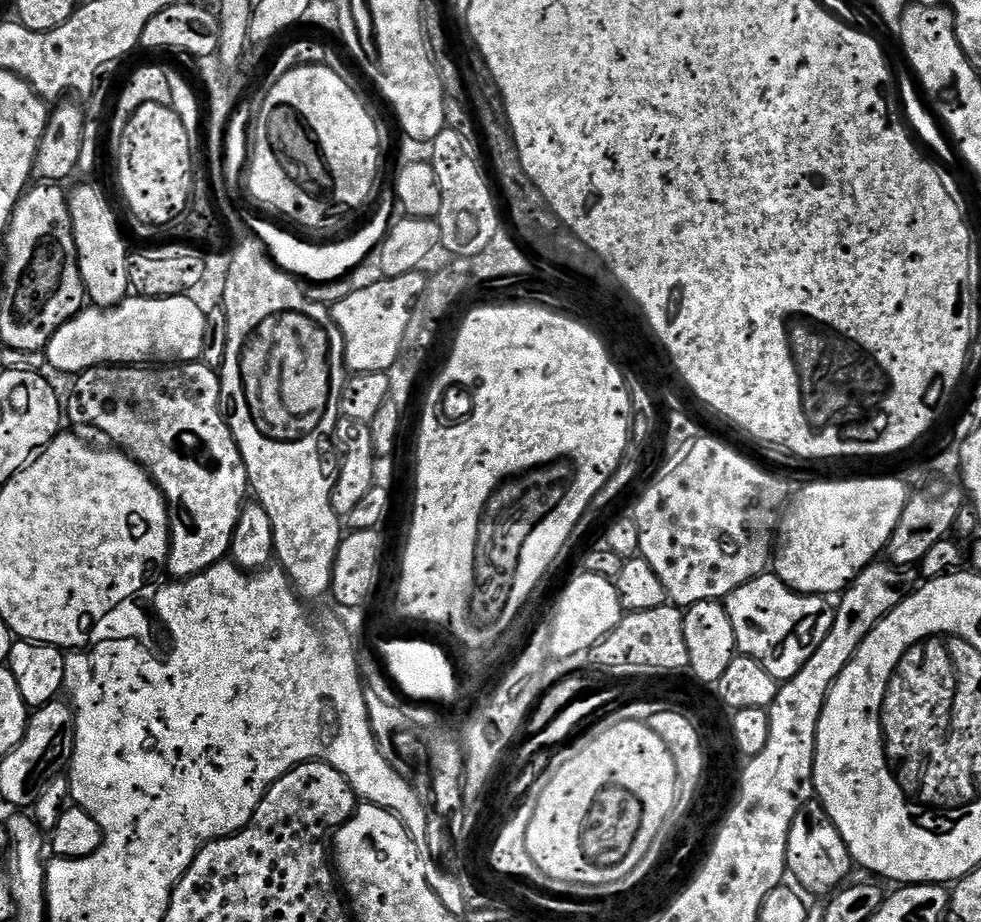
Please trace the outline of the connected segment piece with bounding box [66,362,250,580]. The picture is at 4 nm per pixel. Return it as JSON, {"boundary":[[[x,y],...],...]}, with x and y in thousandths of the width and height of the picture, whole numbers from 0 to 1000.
{"boundary":[[[207,393],[174,397],[103,397],[81,405],[67,447],[77,460],[91,460],[111,473],[123,490],[129,490],[152,512],[171,546],[173,593],[169,619],[172,626],[188,629],[229,606],[236,593],[243,557],[255,538],[251,505],[236,474],[224,440],[224,409],[221,400]]]}

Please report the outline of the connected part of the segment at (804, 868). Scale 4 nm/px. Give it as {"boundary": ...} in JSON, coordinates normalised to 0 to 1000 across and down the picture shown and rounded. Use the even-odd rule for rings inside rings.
{"boundary":[[[831,866],[820,872],[818,879],[813,879],[813,883],[809,883],[801,926],[806,953],[808,950],[812,954],[810,958],[821,969],[829,967],[832,972],[843,973],[851,969],[865,953],[863,950],[867,948],[869,941],[871,943],[869,927],[858,905],[854,905],[850,892],[841,883],[840,875]]]}

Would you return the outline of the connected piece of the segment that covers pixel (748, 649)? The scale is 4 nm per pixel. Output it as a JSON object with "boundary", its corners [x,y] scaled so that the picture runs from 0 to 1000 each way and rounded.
{"boundary":[[[789,623],[771,625],[752,636],[736,654],[740,666],[744,666],[744,679],[748,679],[751,708],[777,718],[793,740],[809,735],[809,731],[822,722],[822,714],[826,714],[826,709],[838,701],[838,692],[846,688],[852,665],[845,648],[811,642]]]}

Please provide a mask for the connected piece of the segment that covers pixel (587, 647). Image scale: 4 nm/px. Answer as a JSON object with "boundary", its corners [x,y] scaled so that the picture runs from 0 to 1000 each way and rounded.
{"boundary":[[[592,619],[590,624],[572,640],[567,665],[561,669],[563,687],[560,708],[564,713],[581,711],[590,706],[602,708],[603,704],[618,692],[618,688],[622,688],[626,679],[630,679],[630,675],[638,666],[625,630],[597,619]]]}

